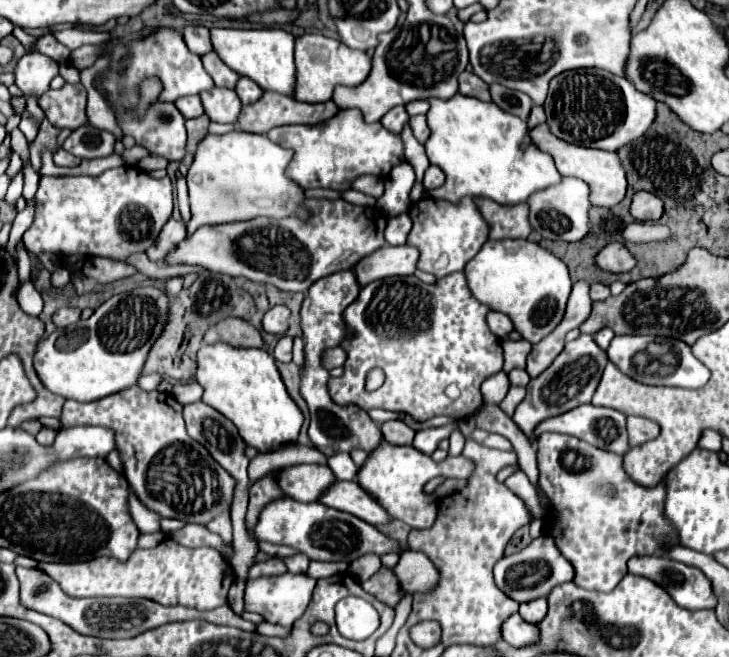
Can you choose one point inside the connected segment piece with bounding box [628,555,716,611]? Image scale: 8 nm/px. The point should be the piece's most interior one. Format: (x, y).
(686, 585)

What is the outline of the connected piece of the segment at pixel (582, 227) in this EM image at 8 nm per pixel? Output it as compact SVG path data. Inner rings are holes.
M564 177L560 185L552 189L544 189L534 193L528 199L530 205L530 223L534 231L542 233L544 239L560 239L560 241L580 241L588 235L588 209L590 203L590 189L580 179Z

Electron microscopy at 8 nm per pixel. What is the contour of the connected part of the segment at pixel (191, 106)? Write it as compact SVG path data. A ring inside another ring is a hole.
M198 95L180 97L180 99L176 101L176 107L180 109L180 113L182 113L186 119L194 119L194 117L204 115L204 107L202 107L202 101L200 101Z

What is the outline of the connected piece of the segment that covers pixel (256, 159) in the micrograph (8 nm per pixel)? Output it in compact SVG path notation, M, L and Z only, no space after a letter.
M240 129L226 135L206 135L198 145L194 163L186 175L192 211L188 233L194 233L200 225L248 221L260 215L276 219L310 219L312 213L304 207L304 189L286 175L292 155L292 149L272 143L266 135L254 135Z

